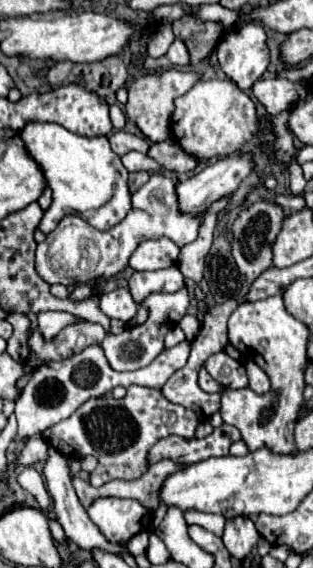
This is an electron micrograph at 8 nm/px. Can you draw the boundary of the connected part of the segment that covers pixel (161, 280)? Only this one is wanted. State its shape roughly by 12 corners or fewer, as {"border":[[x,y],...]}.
{"border":[[177,265],[135,271],[129,291],[143,301],[153,291],[175,293],[185,287]]}

